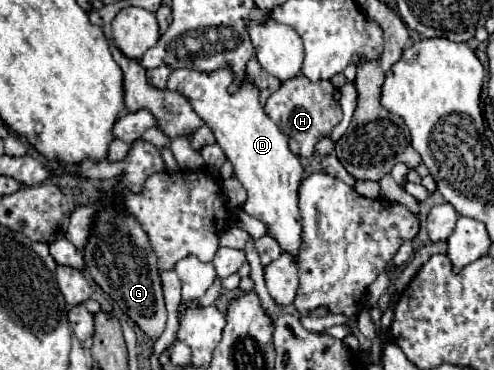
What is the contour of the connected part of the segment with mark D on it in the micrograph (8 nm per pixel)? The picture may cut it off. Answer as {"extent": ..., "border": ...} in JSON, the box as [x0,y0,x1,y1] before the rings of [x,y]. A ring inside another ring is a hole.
{"extent":[168,67,302,261],"border":[[[230,67],[214,71],[212,75],[200,75],[192,69],[174,69],[168,77],[168,89],[180,93],[192,105],[192,109],[212,129],[216,143],[234,165],[234,177],[248,193],[242,209],[248,215],[260,219],[266,225],[268,235],[278,241],[280,249],[298,261],[302,245],[302,217],[298,209],[298,187],[302,181],[300,159],[292,155],[288,149],[288,139],[284,139],[284,133],[264,113],[256,87],[244,81],[240,91],[230,95],[230,83]]]}

